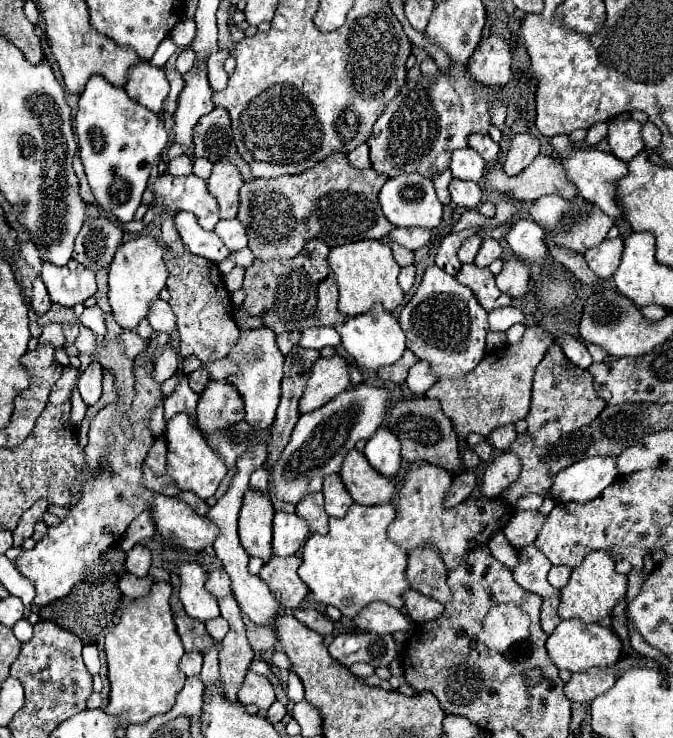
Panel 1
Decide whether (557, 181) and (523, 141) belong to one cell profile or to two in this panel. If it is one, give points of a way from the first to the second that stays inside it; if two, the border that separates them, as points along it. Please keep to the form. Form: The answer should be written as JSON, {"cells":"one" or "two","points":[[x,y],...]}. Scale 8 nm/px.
{"cells":"two","points":[[503,166],[504,171],[509,176],[518,174],[520,171],[527,169],[528,165],[543,152]]}

